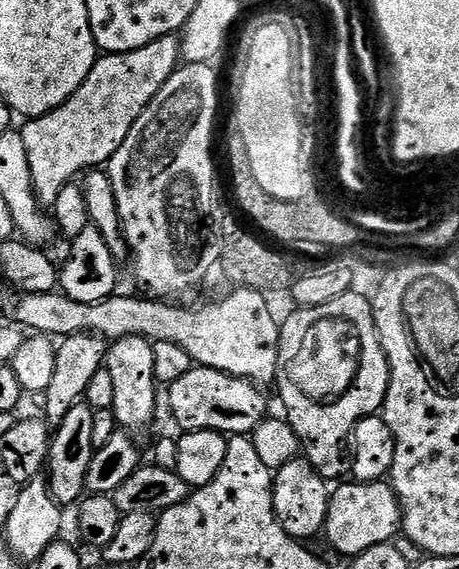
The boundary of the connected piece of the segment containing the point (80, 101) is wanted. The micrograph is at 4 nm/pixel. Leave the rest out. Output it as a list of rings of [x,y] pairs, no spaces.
[[[177,35],[156,38],[156,42],[140,46],[140,50],[99,55],[88,78],[84,78],[72,98],[56,110],[27,119],[23,123],[26,125],[21,125],[24,150],[28,150],[28,170],[32,170],[32,186],[42,205],[52,206],[56,198],[60,198],[60,190],[78,175],[81,177],[87,170],[109,165],[124,138],[128,138],[136,118],[144,114],[164,82],[172,78],[181,60],[182,41]]]

